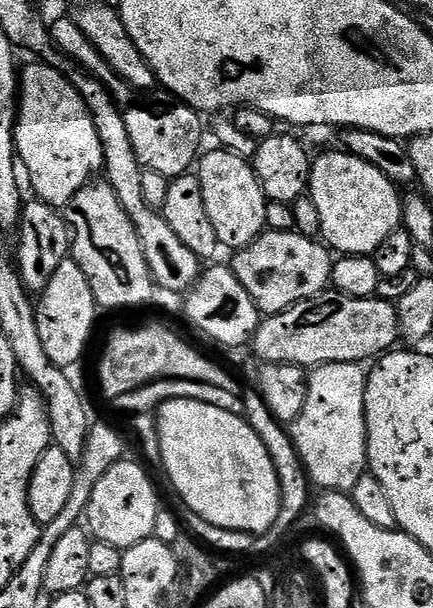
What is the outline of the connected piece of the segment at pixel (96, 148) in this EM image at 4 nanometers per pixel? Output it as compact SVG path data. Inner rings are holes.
M35 62L36 64L28 64L25 66L23 65L22 71L19 73L18 76L18 115L16 118L16 154L19 160L19 163L22 165L23 171L26 173L28 171L28 176L30 179L32 179L32 188L34 191L36 191L35 195L39 197L39 199L43 200L45 204L52 205L53 208L60 210L63 209L67 204L71 202L71 200L74 198L74 194L78 194L80 190L83 188L89 187L90 181L93 179L91 178L92 175L95 174L97 171L98 173L103 169L104 166L104 147L102 146L102 142L98 138L98 130L94 130L94 122L92 121L92 115L88 112L88 108L85 106L85 104L82 102L82 98L78 94L78 90L74 85L72 85L71 79L65 73L59 72L57 68L51 68L49 64L46 62Z

